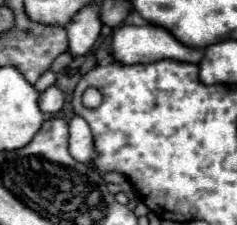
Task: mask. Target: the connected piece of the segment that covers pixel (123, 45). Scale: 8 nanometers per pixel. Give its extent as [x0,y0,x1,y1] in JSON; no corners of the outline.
[110,25,204,65]

